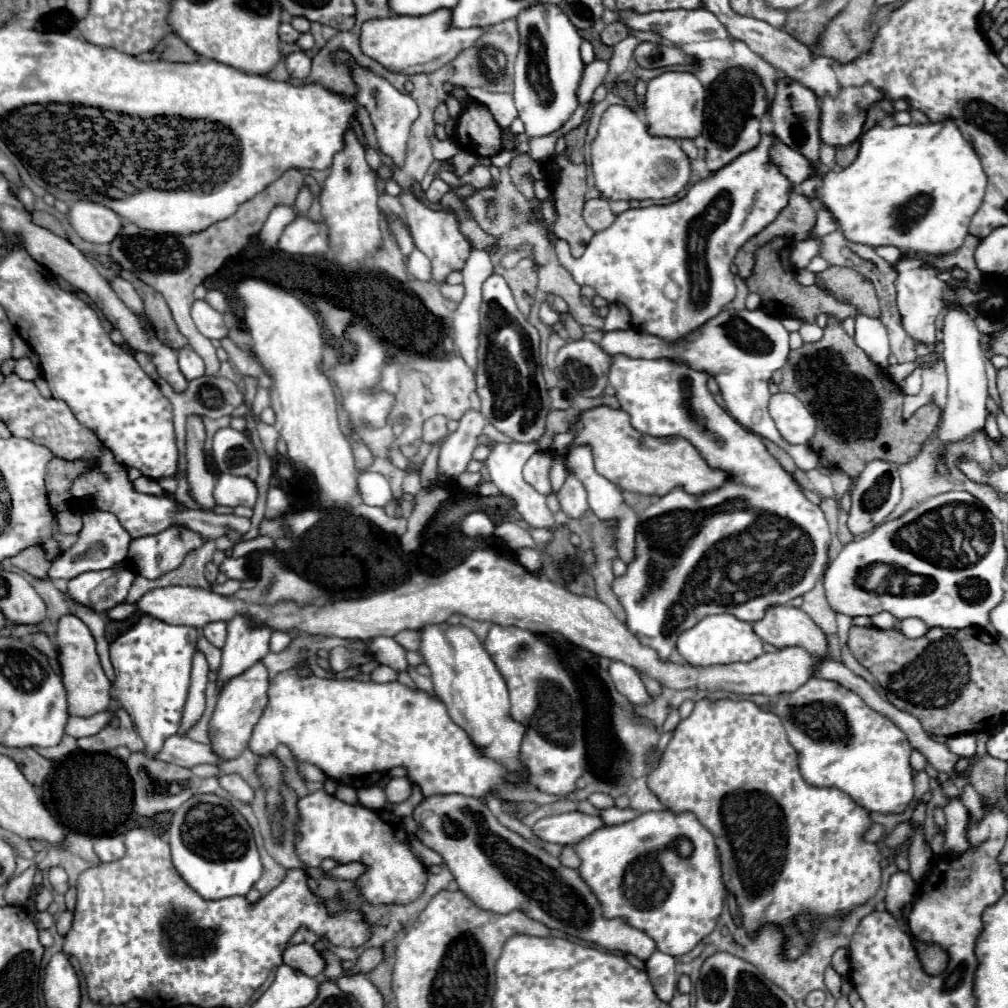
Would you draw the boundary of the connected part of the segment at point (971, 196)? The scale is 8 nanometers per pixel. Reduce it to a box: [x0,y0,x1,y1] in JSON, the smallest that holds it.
[816,120,986,256]

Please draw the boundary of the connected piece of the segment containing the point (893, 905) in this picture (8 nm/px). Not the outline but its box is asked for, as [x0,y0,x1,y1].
[886,872,918,918]

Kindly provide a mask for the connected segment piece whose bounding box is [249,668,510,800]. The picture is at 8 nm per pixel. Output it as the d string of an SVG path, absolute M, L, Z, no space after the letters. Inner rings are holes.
M296 668L280 672L268 686L268 706L258 720L249 747L258 756L272 752L278 744L286 744L290 752L302 760L318 766L328 778L346 786L370 786L394 766L406 768L406 778L418 784L422 796L434 794L472 794L482 800L488 794L496 794L502 782L510 782L510 772L492 758L486 758L468 738L468 734L452 722L444 702L428 692L410 690L400 682L360 682L360 680L334 680L318 676L300 676Z

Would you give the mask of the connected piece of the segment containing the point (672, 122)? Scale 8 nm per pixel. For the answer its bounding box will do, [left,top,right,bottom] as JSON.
[644,72,704,138]

